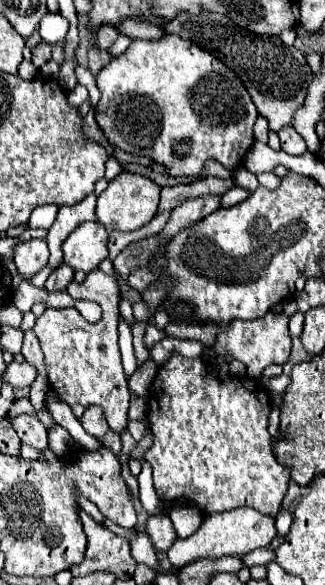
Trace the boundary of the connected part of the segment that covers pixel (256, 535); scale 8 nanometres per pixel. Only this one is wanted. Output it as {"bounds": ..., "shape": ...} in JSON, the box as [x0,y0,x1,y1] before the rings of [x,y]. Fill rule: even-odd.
{"bounds":[168,507,276,569],"shape":[[[240,507],[234,511],[224,511],[224,513],[212,513],[206,515],[200,529],[186,537],[186,539],[178,539],[170,549],[168,549],[168,561],[172,563],[174,569],[186,567],[188,563],[196,561],[196,559],[220,559],[224,555],[242,555],[242,553],[250,553],[258,547],[268,547],[268,543],[276,537],[276,527],[274,527],[274,517],[262,515],[258,511],[254,511],[252,507]]]}

